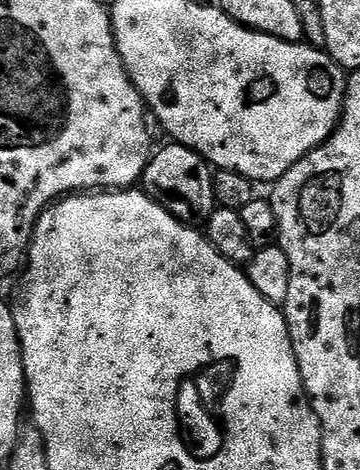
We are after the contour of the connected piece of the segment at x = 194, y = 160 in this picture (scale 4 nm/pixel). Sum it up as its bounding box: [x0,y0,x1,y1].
[140,143,216,222]

